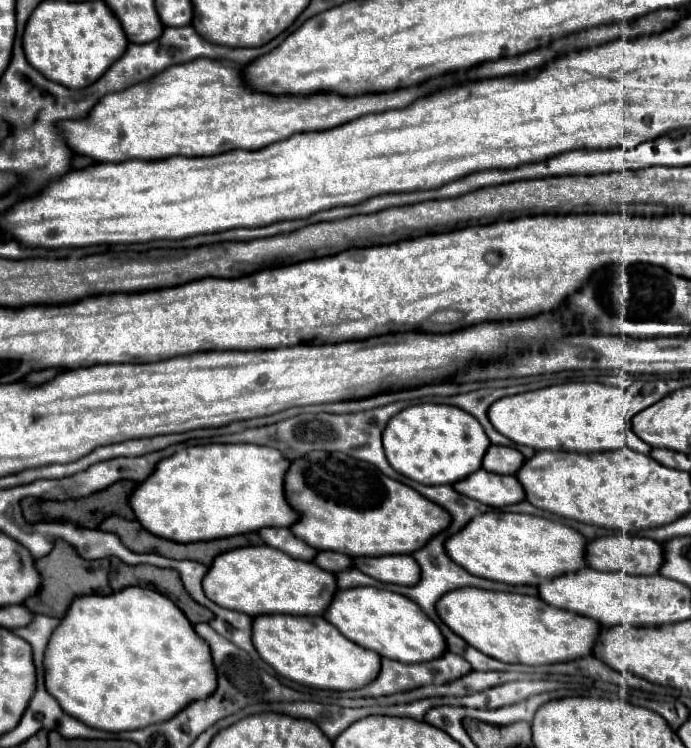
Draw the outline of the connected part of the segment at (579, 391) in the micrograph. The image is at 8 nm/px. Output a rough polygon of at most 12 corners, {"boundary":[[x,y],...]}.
{"boundary":[[557,384],[505,396],[489,420],[515,444],[617,450],[645,410],[621,388]]}

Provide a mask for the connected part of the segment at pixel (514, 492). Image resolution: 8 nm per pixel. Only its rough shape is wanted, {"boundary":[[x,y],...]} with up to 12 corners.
{"boundary":[[483,468],[453,488],[493,508],[525,500],[515,476]]}

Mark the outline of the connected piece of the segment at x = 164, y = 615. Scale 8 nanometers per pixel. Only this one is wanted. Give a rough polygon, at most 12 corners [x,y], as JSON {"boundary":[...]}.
{"boundary":[[163,594],[77,596],[45,688],[87,726],[173,718],[217,688]]}

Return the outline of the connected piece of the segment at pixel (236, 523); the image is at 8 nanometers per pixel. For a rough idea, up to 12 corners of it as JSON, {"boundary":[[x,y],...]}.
{"boundary":[[187,446],[129,506],[145,530],[199,542],[291,526],[283,454]]}

